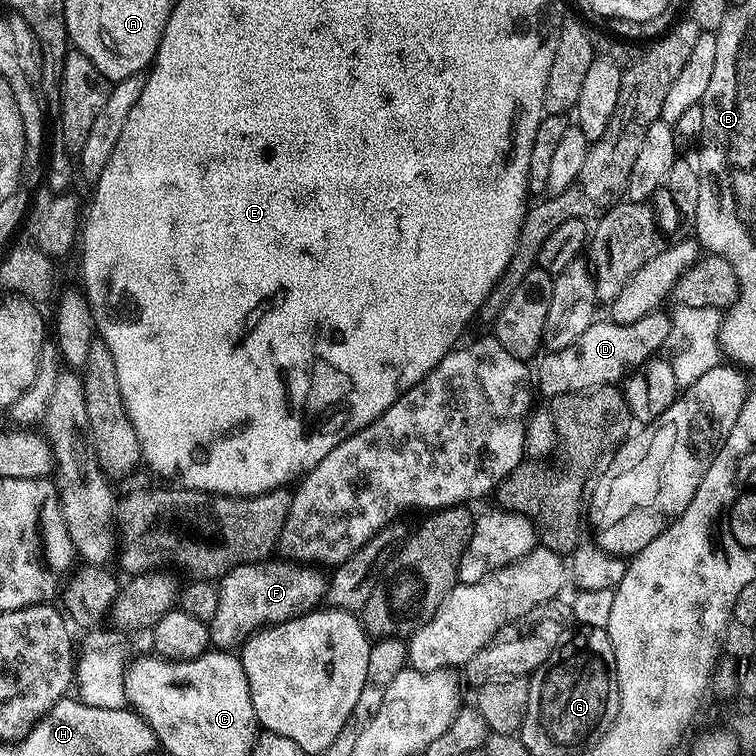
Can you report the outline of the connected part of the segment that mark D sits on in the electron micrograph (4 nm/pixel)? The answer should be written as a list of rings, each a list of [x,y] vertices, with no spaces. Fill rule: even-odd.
[[[657,310],[638,318],[638,322],[629,324],[615,324],[611,318],[597,319],[596,323],[574,342],[574,346],[566,346],[566,350],[545,355],[544,361],[540,364],[540,385],[539,391],[554,392],[561,395],[564,392],[581,392],[583,388],[597,388],[603,384],[616,384],[632,375],[633,372],[643,369],[657,354],[656,351],[662,349],[668,343],[668,336],[673,330],[673,321],[670,316],[664,313],[664,310]]]

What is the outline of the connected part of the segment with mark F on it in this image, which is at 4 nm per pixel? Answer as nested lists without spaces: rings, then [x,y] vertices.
[[[269,558],[253,564],[240,564],[223,576],[219,581],[220,598],[218,611],[208,624],[211,643],[220,650],[236,650],[249,636],[259,632],[265,625],[280,624],[283,620],[293,620],[308,612],[319,609],[325,603],[329,591],[329,577],[323,576],[321,569],[312,562],[301,562],[291,558]]]

